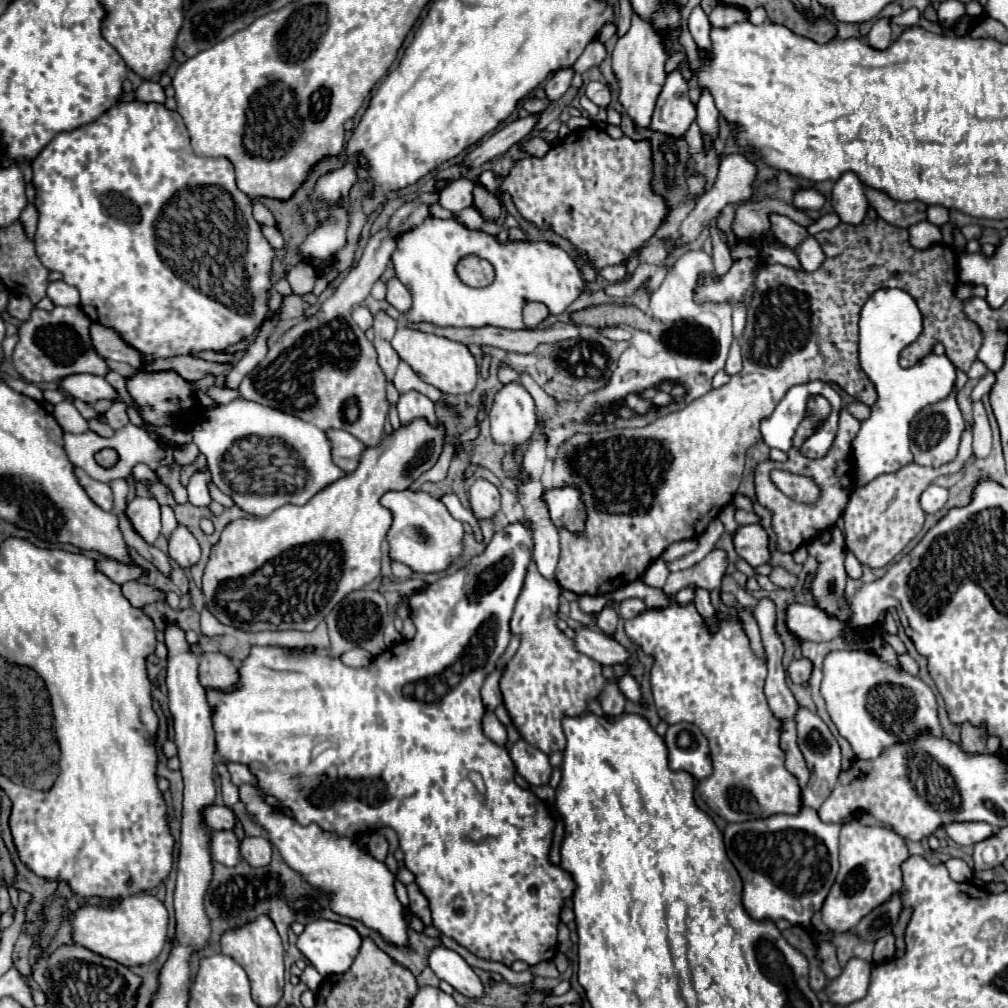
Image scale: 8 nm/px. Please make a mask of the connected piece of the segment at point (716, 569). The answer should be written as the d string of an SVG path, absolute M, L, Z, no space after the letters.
M711 551L701 563L693 565L691 569L671 573L663 591L667 595L677 593L683 587L701 587L707 591L713 591L719 587L725 573L725 553L723 551Z

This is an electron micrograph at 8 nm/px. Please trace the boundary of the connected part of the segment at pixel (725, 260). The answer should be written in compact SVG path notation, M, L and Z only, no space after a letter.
M710 227L709 230L713 244L712 258L713 265L715 265L715 273L723 275L731 267L731 255L729 255L727 245L721 241L718 231L713 227Z

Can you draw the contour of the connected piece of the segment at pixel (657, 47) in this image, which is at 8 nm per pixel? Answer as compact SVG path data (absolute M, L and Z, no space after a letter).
M633 15L629 33L625 37L619 37L613 49L613 73L619 83L619 103L625 107L635 127L647 129L651 123L655 99L665 83L665 59L667 53L661 43L661 37L651 29L647 21Z

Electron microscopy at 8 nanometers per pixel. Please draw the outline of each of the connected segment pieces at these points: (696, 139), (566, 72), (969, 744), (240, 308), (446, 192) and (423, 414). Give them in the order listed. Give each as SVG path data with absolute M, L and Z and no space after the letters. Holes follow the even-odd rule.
M693 123L693 125L689 127L685 139L687 139L687 145L689 145L689 155L695 155L695 153L701 151L703 139L701 139L701 131L699 131L699 125L697 125L697 123Z
M561 69L561 71L553 73L551 79L549 79L547 85L545 85L547 99L551 99L551 101L559 99L559 97L569 89L571 79L573 79L573 69Z
M965 723L961 727L961 749L969 755L981 755L985 751L985 741L987 741L987 733L981 727L973 727L969 723Z
M129 101L129 103L117 103L107 113L103 113L97 121L91 125L83 125L79 129L59 133L31 163L33 165L33 187L35 187L35 207L39 213L39 225L35 233L35 247L37 257L49 271L61 271L63 281L69 285L75 285L81 293L79 307L85 311L85 315L101 323L103 327L109 327L129 343L129 347L137 347L141 355L149 355L149 359L159 357L177 357L177 355L193 355L201 351L223 351L249 335L253 335L261 323L265 321L269 313L269 291L273 287L271 273L273 273L273 257L275 251L269 245L269 241L261 233L261 225L253 219L253 201L237 189L235 185L235 171L233 163L229 159L203 159L197 157L189 143L189 131L177 115L177 111L169 111L161 103L143 103L143 101ZM209 251L215 251L215 257L209 255ZM227 267L239 267L241 277L235 279L233 271Z
M457 179L439 193L439 197L441 197L439 203L447 209L465 207L467 205L465 199L473 199L473 187L475 185L469 179Z
M409 391L401 395L397 403L397 411L399 411L399 419L403 427L413 423L413 419L425 419L431 427L437 425L435 403L417 391Z

